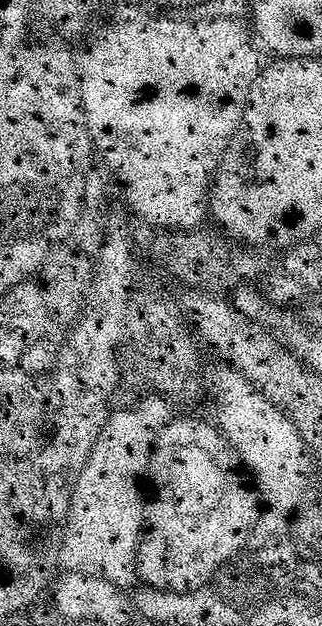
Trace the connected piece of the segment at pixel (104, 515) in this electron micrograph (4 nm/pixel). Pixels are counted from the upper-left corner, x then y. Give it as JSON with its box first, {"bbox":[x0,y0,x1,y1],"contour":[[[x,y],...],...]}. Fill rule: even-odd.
{"bbox":[59,395,169,591],"contour":[[[150,395],[151,397],[143,397],[136,403],[135,409],[119,409],[110,414],[105,423],[105,427],[101,427],[101,431],[97,435],[97,443],[93,443],[93,451],[89,451],[89,459],[85,459],[85,467],[81,467],[81,475],[77,475],[75,486],[73,487],[73,495],[69,503],[69,511],[67,512],[67,526],[63,529],[63,546],[59,549],[59,559],[64,570],[72,573],[83,573],[86,577],[100,577],[109,583],[116,585],[118,589],[127,591],[136,584],[139,572],[135,566],[135,556],[139,550],[139,539],[145,528],[145,493],[139,490],[139,480],[144,480],[145,474],[148,472],[151,463],[151,451],[155,448],[155,439],[159,436],[164,425],[169,420],[167,414],[168,398],[163,395]]]}

